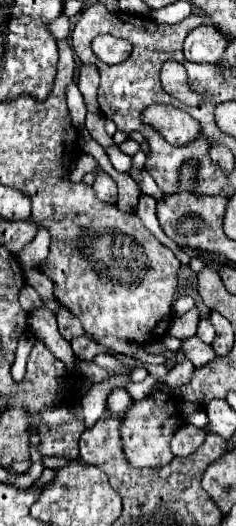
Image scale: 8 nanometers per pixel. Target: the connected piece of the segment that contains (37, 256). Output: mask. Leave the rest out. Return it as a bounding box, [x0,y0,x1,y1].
[17,225,49,270]

